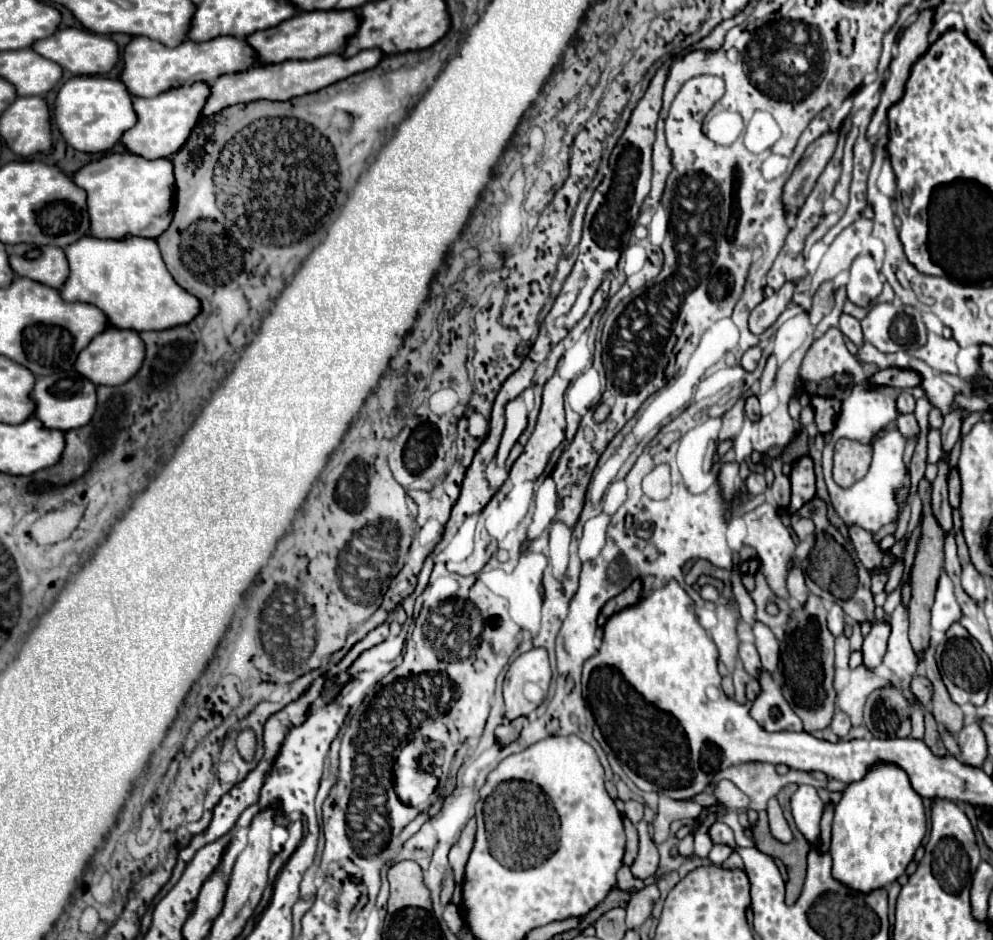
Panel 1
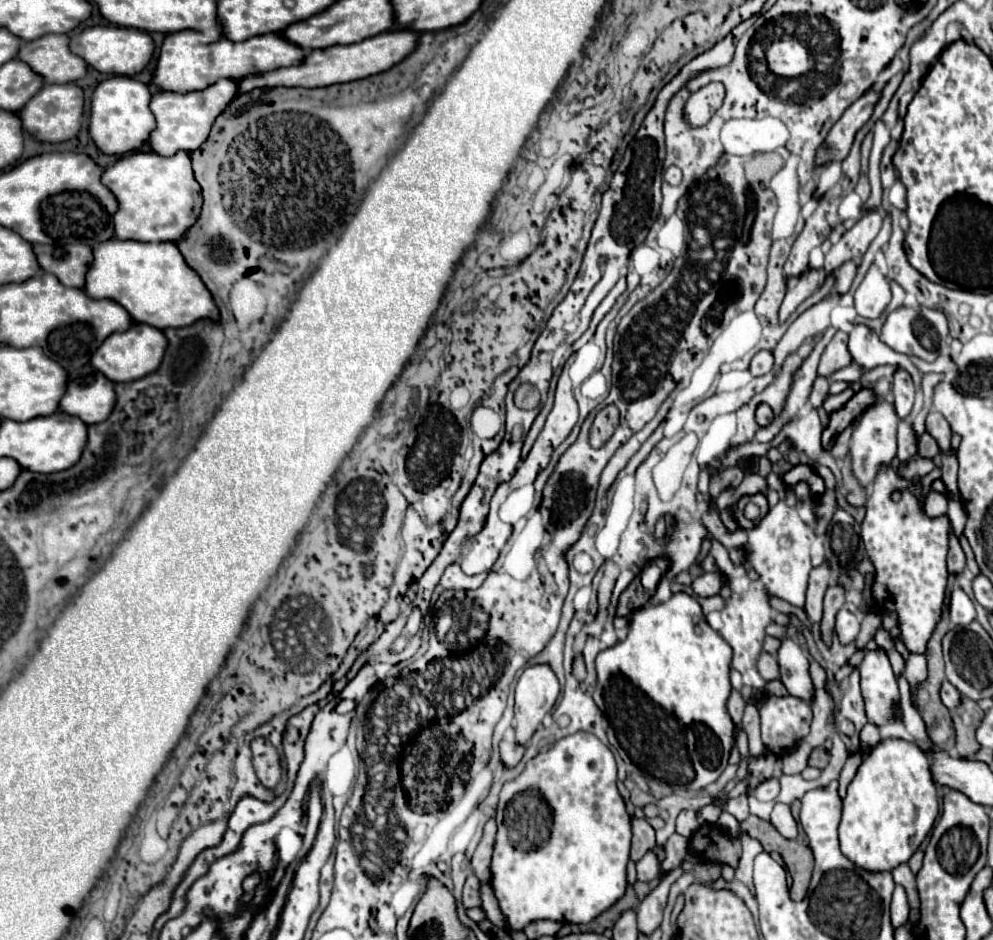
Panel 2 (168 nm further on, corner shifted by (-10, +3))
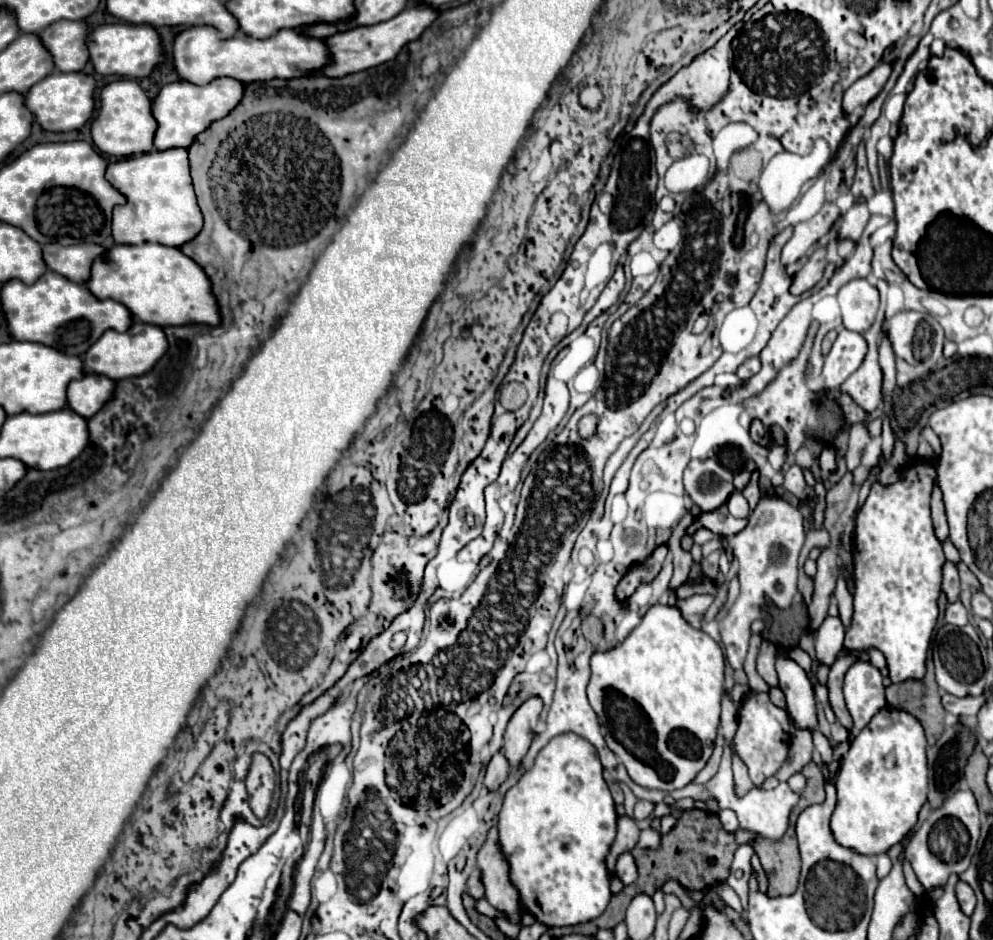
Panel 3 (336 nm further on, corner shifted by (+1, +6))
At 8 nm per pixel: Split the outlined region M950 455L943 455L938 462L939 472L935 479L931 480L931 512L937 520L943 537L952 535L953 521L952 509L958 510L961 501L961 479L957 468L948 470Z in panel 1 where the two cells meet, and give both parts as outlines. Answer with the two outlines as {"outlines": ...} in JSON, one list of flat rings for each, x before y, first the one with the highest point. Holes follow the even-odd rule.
{"outlines":[[[943,455,938,462,939,472,935,479,931,480,931,512,937,520,943,537,952,535,953,521,952,508,948,501,948,459,950,455]],[[952,468,948,471,948,501,952,509,958,510,961,501,961,479,957,468]]]}

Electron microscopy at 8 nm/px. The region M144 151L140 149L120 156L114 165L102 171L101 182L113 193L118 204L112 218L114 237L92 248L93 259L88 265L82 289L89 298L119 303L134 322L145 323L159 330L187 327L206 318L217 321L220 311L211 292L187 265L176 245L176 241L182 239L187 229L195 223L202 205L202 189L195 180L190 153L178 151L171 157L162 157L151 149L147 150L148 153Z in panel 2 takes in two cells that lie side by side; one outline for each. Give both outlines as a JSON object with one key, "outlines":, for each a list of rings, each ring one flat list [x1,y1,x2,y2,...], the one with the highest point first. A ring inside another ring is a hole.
{"outlines":[[[140,149,120,156,114,165,102,171,101,182,113,193,118,204,118,209,112,218,114,237,141,242,176,242,182,239,187,229,195,223,202,205,202,189,195,180,190,153,178,151,171,157,162,157,151,149,147,150,148,153,143,153,144,151]],[[112,237,95,244,83,290,92,299,109,299,126,309,134,322,159,330,183,328,201,319,220,319,218,305,199,275,187,265,176,242,141,242]]]}

